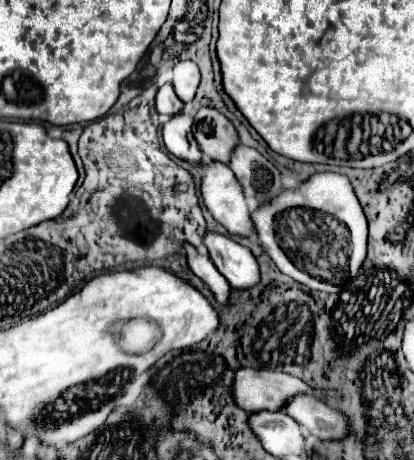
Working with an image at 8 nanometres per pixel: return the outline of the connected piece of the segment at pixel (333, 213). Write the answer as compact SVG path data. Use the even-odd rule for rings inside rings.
M314 173L296 189L284 189L252 213L262 249L276 267L312 289L312 277L340 285L356 277L366 257L368 221L346 175Z

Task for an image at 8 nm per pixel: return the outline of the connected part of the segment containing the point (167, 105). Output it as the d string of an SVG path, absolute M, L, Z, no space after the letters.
M166 83L166 85L162 85L158 89L158 93L156 93L156 109L158 109L158 113L172 115L172 113L180 111L182 107L184 107L184 103L178 101L172 83Z

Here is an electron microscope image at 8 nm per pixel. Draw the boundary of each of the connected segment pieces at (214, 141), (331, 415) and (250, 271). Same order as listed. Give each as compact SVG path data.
M202 107L196 113L192 133L202 155L214 161L228 163L228 157L232 155L232 149L238 143L234 125L212 107Z
M298 393L284 403L286 413L318 439L336 439L348 433L348 419L322 403L316 393Z
M208 231L204 235L204 245L208 247L210 259L214 261L216 269L228 279L232 287L246 289L256 285L256 281L260 279L260 269L250 249L214 231Z

